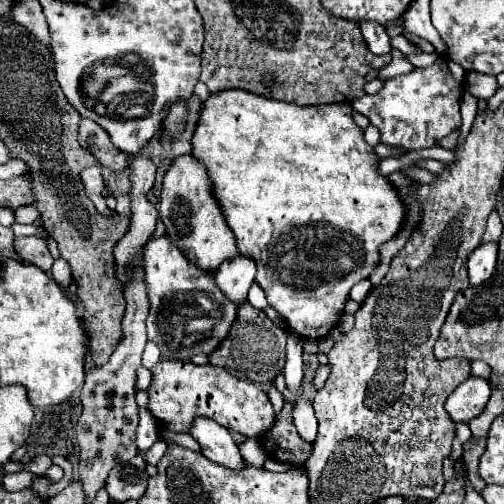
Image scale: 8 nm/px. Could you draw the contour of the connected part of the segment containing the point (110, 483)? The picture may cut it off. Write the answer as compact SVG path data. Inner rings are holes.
M136 455L132 461L120 463L112 469L104 489L108 491L110 499L126 501L126 499L142 497L146 485L148 485L146 461L140 455Z

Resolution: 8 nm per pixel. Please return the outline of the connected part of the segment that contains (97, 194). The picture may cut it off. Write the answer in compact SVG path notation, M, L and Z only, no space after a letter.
M94 165L94 167L88 167L80 173L82 177L82 183L84 183L84 191L86 195L90 197L90 201L94 201L98 213L102 215L118 215L114 209L108 209L106 207L106 201L102 197L102 189L104 189L104 181L102 181L102 175L100 175L100 169Z

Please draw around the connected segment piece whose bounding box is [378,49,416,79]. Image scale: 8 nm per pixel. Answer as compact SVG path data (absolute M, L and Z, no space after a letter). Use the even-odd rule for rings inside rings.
M392 49L391 51L392 61L380 71L380 79L390 79L390 77L394 77L394 75L400 75L400 73L410 73L410 71L414 71L416 67L410 63L410 61L406 61L404 57L402 57L402 53L398 51L398 49Z

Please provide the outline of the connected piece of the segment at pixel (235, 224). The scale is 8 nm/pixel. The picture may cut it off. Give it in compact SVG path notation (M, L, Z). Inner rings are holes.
M230 89L224 93L212 95L212 97L208 97L208 101L204 101L202 113L198 119L198 127L192 137L192 147L194 147L192 153L196 153L196 157L200 157L200 161L204 161L208 175L212 177L214 195L216 195L220 207L224 209L226 223L232 227L238 251L252 255L256 261L256 267L258 267L256 283L264 289L268 303L280 313L280 317L286 321L286 325L290 329L294 329L300 337L304 337L304 339L326 337L338 325L352 285L368 279L374 273L374 269L380 263L380 253L378 253L380 245L390 241L392 237L396 237L406 219L404 201L396 193L394 185L386 177L380 175L380 171L378 171L380 157L374 153L374 147L370 147L364 141L364 131L354 123L352 107L344 105L344 103L324 105L324 107L298 107L294 103L280 103L280 101L272 101L266 97L256 97L252 93L244 93L238 89Z

